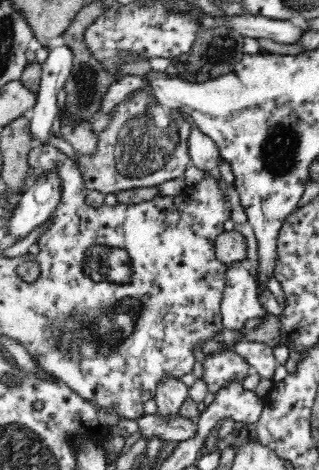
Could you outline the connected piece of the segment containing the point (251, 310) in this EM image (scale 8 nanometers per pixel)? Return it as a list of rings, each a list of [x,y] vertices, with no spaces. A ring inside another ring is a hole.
[[[242,261],[228,265],[225,286],[222,290],[221,317],[223,326],[232,330],[242,330],[247,321],[267,313],[258,299],[258,288],[250,270],[244,268]]]

